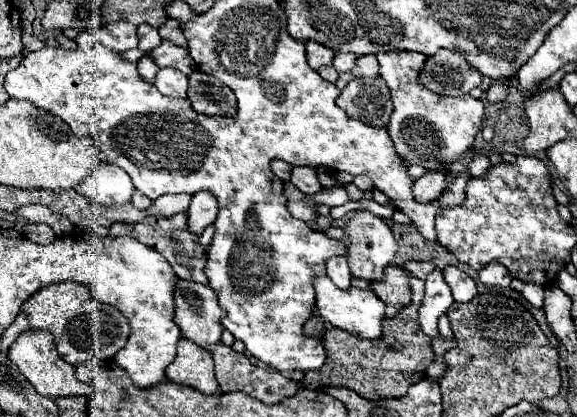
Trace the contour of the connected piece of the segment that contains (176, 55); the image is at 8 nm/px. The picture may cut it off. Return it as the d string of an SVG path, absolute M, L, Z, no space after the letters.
M163 40L163 44L159 48L151 50L151 56L155 58L155 64L159 68L165 68L165 66L179 68L187 76L195 70L195 62L193 62L189 50L187 48L181 48L181 46L175 46L169 40Z

